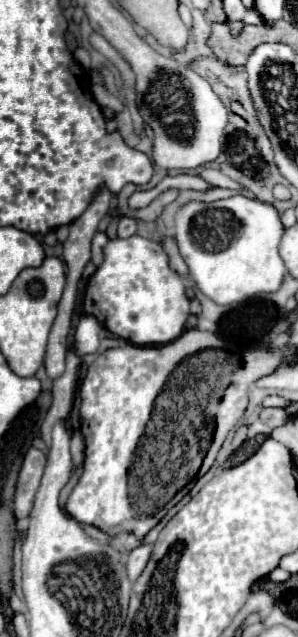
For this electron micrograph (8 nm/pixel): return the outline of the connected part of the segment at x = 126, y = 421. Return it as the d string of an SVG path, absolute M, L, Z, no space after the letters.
M192 328L164 346L142 348L126 344L124 348L110 348L96 358L96 362L88 368L88 374L80 388L80 416L86 440L86 460L82 476L70 494L70 506L66 502L66 510L74 520L96 526L110 536L130 532L138 540L142 540L160 522L164 512L189 493L194 486L191 483L187 484L182 492L178 492L176 498L164 510L142 520L136 516L130 504L128 468L136 450L136 442L144 434L144 426L150 420L156 394L162 390L162 384L166 382L170 372L182 358L206 348L218 348L220 344L220 338L214 336L214 340L210 340L208 332Z

